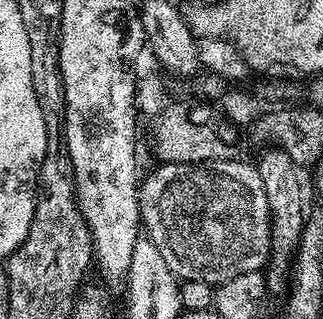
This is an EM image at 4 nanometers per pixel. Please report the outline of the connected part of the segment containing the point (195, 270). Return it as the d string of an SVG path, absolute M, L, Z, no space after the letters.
M237 158L207 160L204 164L161 163L156 167L160 168L140 184L142 228L176 277L219 286L238 278L238 274L259 272L269 263L273 254L272 208L255 163L247 164L244 158Z

